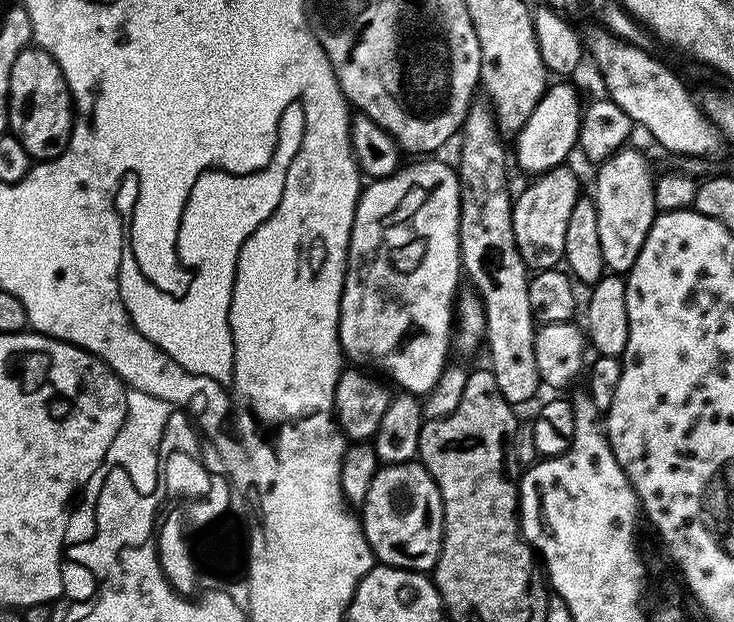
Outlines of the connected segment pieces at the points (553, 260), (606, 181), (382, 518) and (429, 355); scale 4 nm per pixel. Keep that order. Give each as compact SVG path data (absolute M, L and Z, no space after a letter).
M563 164L551 170L539 173L513 201L512 225L515 241L518 242L519 253L530 270L557 267L564 256L567 223L574 203L582 194L577 176Z
M632 147L621 148L595 169L598 238L602 241L605 269L612 274L626 274L632 269L646 242L646 234L658 215L654 202L654 171L647 158Z
M409 462L407 464L385 464L380 466L374 474L373 481L370 482L370 490L366 493L366 498L362 505L362 523L364 525L364 537L368 540L368 545L372 547L373 557L379 563L388 565L389 568L405 568L411 572L431 573L436 567L438 558L440 557L440 548L444 544L444 503L440 497L438 486L434 482L434 478L424 469L424 465L419 462Z
M420 158L417 164L401 166L392 176L381 180L372 180L361 191L360 200L356 203L354 222L350 230L348 243L348 266L344 270L344 289L340 299L340 347L343 355L349 361L360 366L367 366L377 373L385 372L396 384L401 384L403 391L408 394L427 394L444 373L448 360L448 344L454 340L454 305L458 299L458 289L462 284L462 261L460 259L460 177L457 169L452 168L440 158Z

